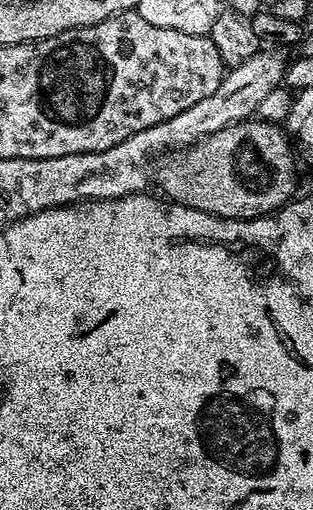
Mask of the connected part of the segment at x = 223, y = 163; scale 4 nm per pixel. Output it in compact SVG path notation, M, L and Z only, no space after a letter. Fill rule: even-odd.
M255 117L242 119L226 129L218 129L218 133L210 133L197 143L191 143L189 147L165 151L155 160L154 183L165 191L163 194L172 203L181 203L184 207L223 219L257 219L260 215L270 215L277 211L297 194L297 156L294 154L293 144L291 147L288 142L290 139L283 126Z

